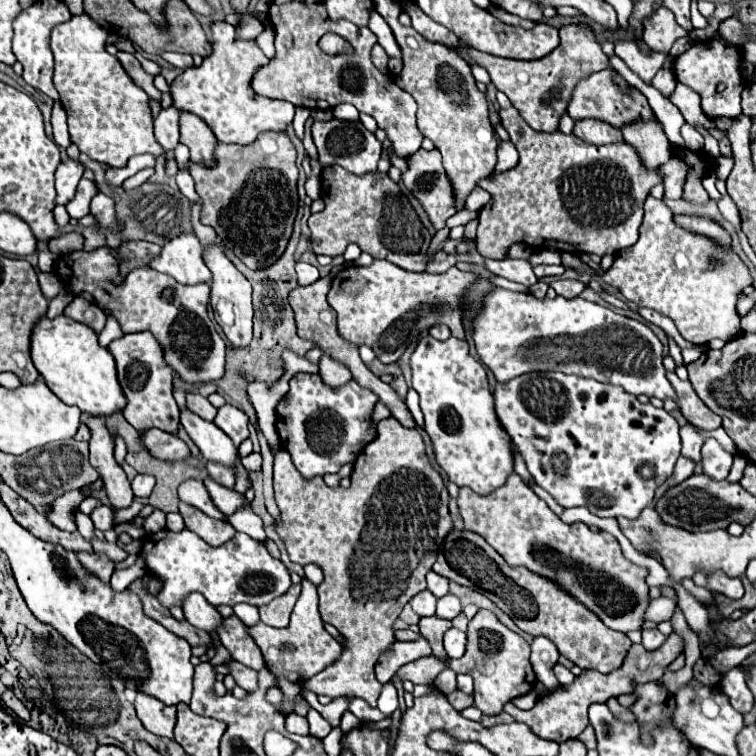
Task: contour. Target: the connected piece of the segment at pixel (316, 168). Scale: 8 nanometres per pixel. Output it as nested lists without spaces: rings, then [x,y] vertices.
[[[312,159],[310,164],[312,170],[305,183],[305,191],[312,200],[315,200],[321,198],[321,184],[319,178],[322,167],[318,159]]]

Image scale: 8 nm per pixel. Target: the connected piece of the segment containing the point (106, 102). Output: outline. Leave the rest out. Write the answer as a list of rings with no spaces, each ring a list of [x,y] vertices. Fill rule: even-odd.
[[[89,15],[71,17],[65,25],[57,25],[51,31],[51,51],[55,55],[55,87],[61,95],[63,109],[69,117],[71,143],[75,143],[79,151],[91,157],[93,161],[111,167],[125,167],[129,157],[139,153],[163,157],[165,151],[153,137],[153,115],[149,107],[149,97],[141,87],[133,83],[133,79],[125,73],[121,63],[105,51],[105,39],[105,29],[97,27],[97,23]]]

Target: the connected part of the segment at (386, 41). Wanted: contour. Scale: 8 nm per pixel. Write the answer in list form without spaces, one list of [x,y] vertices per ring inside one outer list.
[[[377,11],[371,13],[371,17],[369,17],[369,25],[367,25],[367,27],[377,35],[379,45],[383,47],[385,53],[387,53],[389,57],[399,57],[399,55],[401,55],[399,49],[397,49],[397,41],[393,39],[391,28]]]

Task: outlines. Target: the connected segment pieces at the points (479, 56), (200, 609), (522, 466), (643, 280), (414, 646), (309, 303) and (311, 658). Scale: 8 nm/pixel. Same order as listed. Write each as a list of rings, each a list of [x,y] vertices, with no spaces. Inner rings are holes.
[[[567,25],[561,29],[561,43],[559,47],[543,59],[537,61],[517,61],[517,59],[503,59],[485,55],[475,49],[467,49],[469,57],[477,61],[483,69],[487,69],[491,83],[503,91],[509,101],[515,105],[519,115],[533,127],[535,131],[553,133],[559,127],[559,117],[565,113],[565,105],[573,93],[573,85],[581,77],[589,77],[589,73],[603,71],[609,67],[607,55],[601,51],[595,33],[587,25]]]
[[[189,593],[183,603],[181,603],[183,615],[185,619],[203,631],[215,631],[217,625],[221,625],[223,617],[217,613],[217,609],[213,605],[209,605],[205,601],[205,597],[201,597],[201,593]]]
[[[512,449],[512,451],[514,455],[514,471],[527,485],[529,485],[533,478],[531,477],[531,474],[529,473],[526,464],[518,451],[516,449]]]
[[[651,195],[645,201],[639,241],[617,253],[613,267],[601,279],[617,287],[627,301],[669,315],[681,337],[695,345],[705,345],[715,337],[729,341],[741,335],[735,311],[737,293],[753,283],[749,269],[733,247],[723,247],[709,237],[681,229],[673,221],[671,209]]]
[[[423,637],[409,641],[409,643],[395,641],[391,648],[379,657],[378,663],[375,665],[376,678],[382,684],[389,683],[399,667],[403,667],[411,661],[417,661],[421,657],[429,657],[429,655],[431,655],[431,647]]]
[[[327,277],[327,279],[319,279],[317,283],[313,283],[313,285],[309,285],[309,287],[297,287],[297,289],[289,295],[289,305],[291,305],[293,313],[295,313],[297,335],[303,337],[303,339],[313,341],[315,345],[319,345],[319,347],[323,349],[323,353],[329,353],[333,359],[345,363],[345,365],[351,369],[353,377],[355,377],[363,387],[373,389],[373,393],[377,393],[379,401],[383,401],[383,403],[391,409],[393,417],[401,419],[403,425],[407,425],[407,427],[413,429],[413,427],[415,427],[415,419],[413,419],[411,411],[407,409],[405,399],[401,399],[401,397],[395,393],[395,389],[393,389],[391,385],[383,383],[377,375],[373,375],[373,373],[365,367],[365,363],[361,361],[361,357],[359,357],[359,353],[357,353],[357,347],[351,345],[351,341],[345,341],[345,339],[337,333],[335,313],[333,313],[333,309],[331,309],[329,303],[327,303],[327,293],[329,293],[329,277]]]
[[[303,581],[303,591],[293,607],[289,627],[275,629],[265,623],[257,623],[253,627],[247,627],[247,633],[253,637],[253,641],[261,649],[267,669],[273,675],[285,677],[293,683],[311,679],[321,669],[325,669],[325,665],[329,665],[329,661],[335,661],[337,653],[341,653],[341,643],[335,641],[323,627],[323,621],[317,613],[317,591],[315,591],[315,585],[309,581]]]

